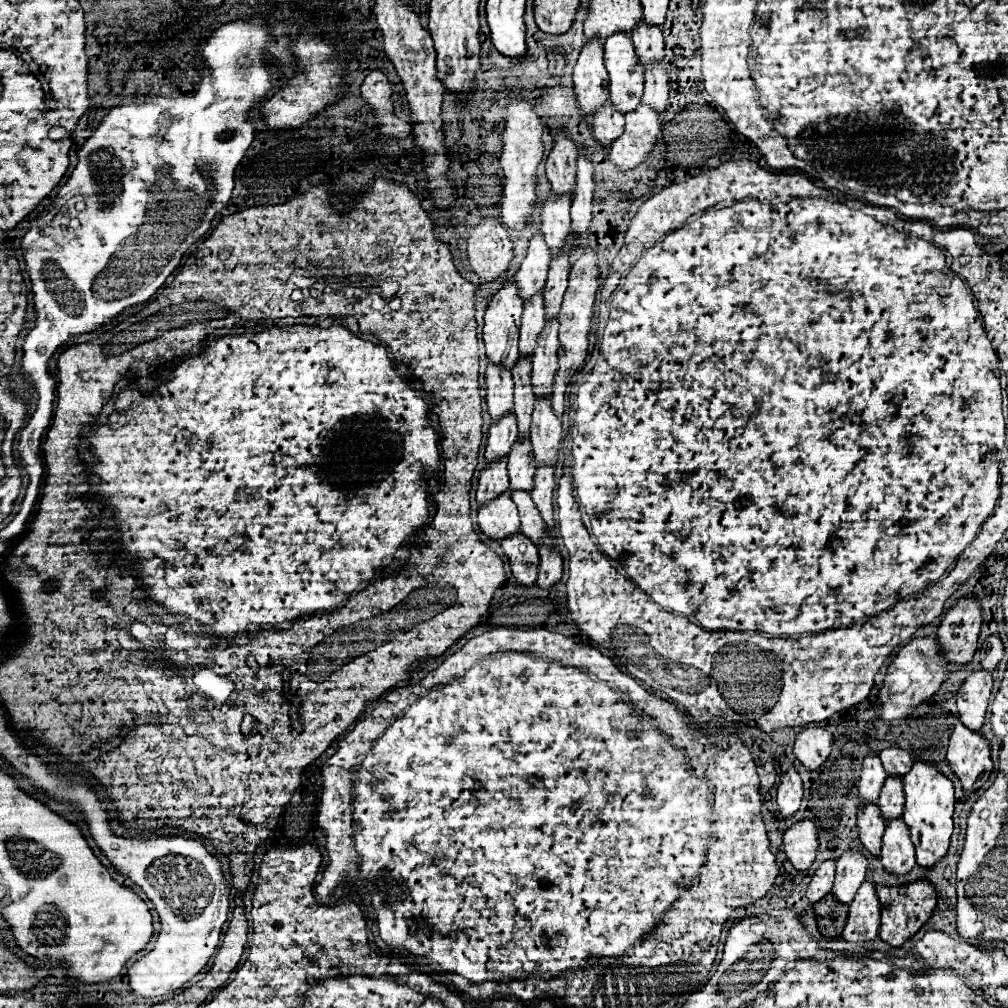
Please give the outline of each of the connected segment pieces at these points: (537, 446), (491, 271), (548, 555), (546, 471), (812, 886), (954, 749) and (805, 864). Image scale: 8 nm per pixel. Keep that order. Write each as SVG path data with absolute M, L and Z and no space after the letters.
M536 400L532 412L530 442L538 464L556 464L562 440L562 422L554 416L548 400Z
M482 218L468 238L468 262L482 282L494 282L510 266L512 242L496 218Z
M540 546L538 550L540 550L540 568L536 584L548 590L562 578L562 558L556 550L550 550L546 546Z
M538 466L536 478L534 478L534 490L532 500L546 522L548 530L554 530L554 506L552 506L552 494L554 494L554 468L552 466Z
M826 860L818 866L806 888L806 898L810 900L810 904L822 900L832 890L832 882L834 882L834 860Z
M960 720L954 726L946 760L952 772L960 778L966 796L980 790L994 770L990 746L984 736L968 730Z
M800 820L792 828L784 832L784 844L782 844L788 862L800 870L810 870L816 850L818 850L818 838L816 838L816 826L812 820Z

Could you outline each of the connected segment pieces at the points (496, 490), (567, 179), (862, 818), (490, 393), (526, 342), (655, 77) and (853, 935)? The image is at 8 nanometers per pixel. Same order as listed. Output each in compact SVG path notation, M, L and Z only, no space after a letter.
M508 458L496 460L488 464L478 480L478 490L476 490L476 500L478 506L486 506L494 496L500 496L502 492L508 490L508 470L506 470Z
M562 132L556 136L554 148L546 160L546 174L552 184L552 192L566 192L570 196L570 188L574 188L574 156L578 148L570 142Z
M866 804L862 808L862 812L858 814L858 832L860 832L860 840L862 840L864 848L872 856L880 856L884 828L886 828L886 820L882 820L876 804Z
M488 362L486 370L486 406L492 420L498 420L498 416L506 416L506 412L512 412L514 406L514 380L510 370L496 366Z
M542 292L532 296L532 300L524 306L522 326L520 326L520 356L534 356L534 344L538 340L538 332L542 332L544 320L544 302Z
M648 64L646 66L646 86L642 94L642 104L654 108L658 114L664 114L668 108L668 74L664 64Z
M864 882L850 904L848 920L842 932L846 942L866 942L876 940L880 928L880 902L872 882Z

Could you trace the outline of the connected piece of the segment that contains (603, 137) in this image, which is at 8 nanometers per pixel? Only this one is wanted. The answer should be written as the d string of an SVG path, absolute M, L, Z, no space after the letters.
M604 104L592 118L592 138L608 148L624 130L624 114L616 112L612 104Z

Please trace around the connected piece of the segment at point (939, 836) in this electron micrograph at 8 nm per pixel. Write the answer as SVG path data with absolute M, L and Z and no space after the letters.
M914 762L912 770L902 778L904 782L904 822L910 830L910 838L916 846L916 862L922 868L936 866L950 848L952 836L952 814L954 814L954 784L940 774L934 766L924 762Z

